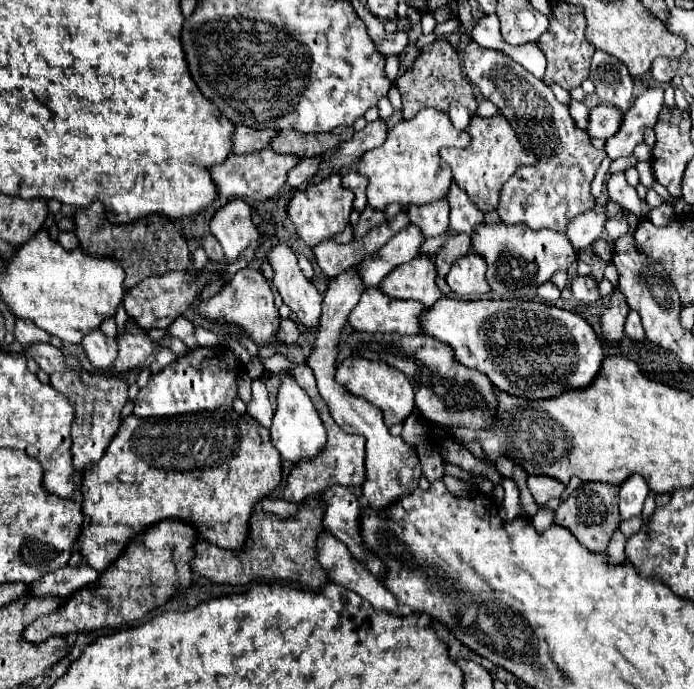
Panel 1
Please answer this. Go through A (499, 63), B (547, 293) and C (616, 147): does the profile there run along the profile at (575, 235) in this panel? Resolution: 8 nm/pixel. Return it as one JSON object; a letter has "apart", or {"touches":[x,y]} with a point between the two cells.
{"A":{"touches":[578,215]},"B":"apart","C":"apart"}

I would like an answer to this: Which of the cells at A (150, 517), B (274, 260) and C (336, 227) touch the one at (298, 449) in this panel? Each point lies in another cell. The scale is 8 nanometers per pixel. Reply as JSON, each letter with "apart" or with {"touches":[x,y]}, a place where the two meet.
{"A":{"touches":[273,446]},"B":"apart","C":"apart"}

